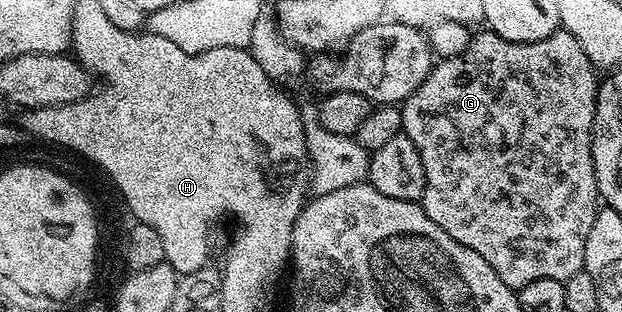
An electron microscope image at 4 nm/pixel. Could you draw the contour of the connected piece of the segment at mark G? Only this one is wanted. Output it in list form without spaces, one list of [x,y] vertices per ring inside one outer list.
[[[486,28],[480,29],[472,37],[471,43],[461,52],[461,56],[440,58],[432,65],[429,76],[401,104],[403,112],[403,133],[409,140],[413,140],[413,148],[417,148],[417,156],[421,156],[421,168],[425,168],[425,192],[421,205],[429,220],[437,224],[457,244],[477,252],[505,285],[513,291],[519,291],[525,284],[533,284],[533,280],[557,280],[564,282],[573,272],[583,269],[585,260],[585,240],[589,240],[589,228],[593,228],[593,220],[597,213],[597,205],[601,195],[599,185],[595,179],[595,165],[591,151],[591,125],[595,119],[595,98],[599,94],[597,68],[585,56],[585,48],[577,44],[577,36],[573,36],[565,29],[553,31],[545,40],[532,42],[514,42],[497,36]]]

